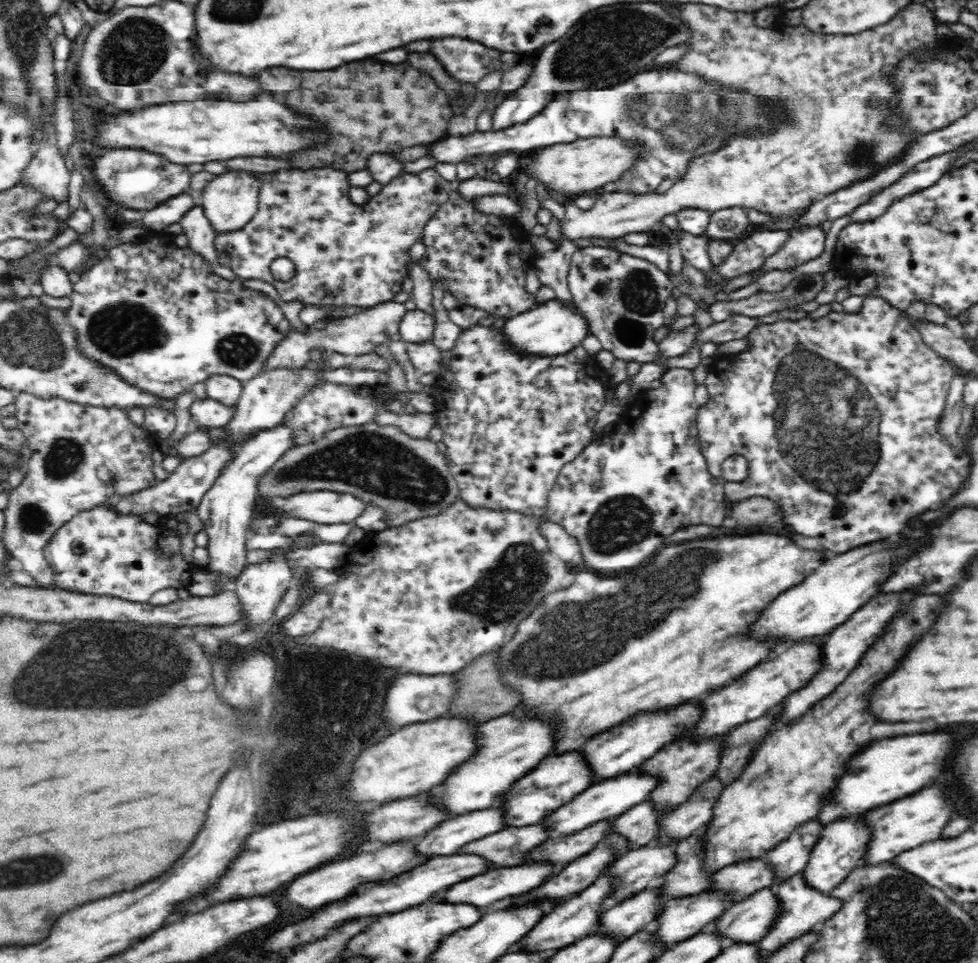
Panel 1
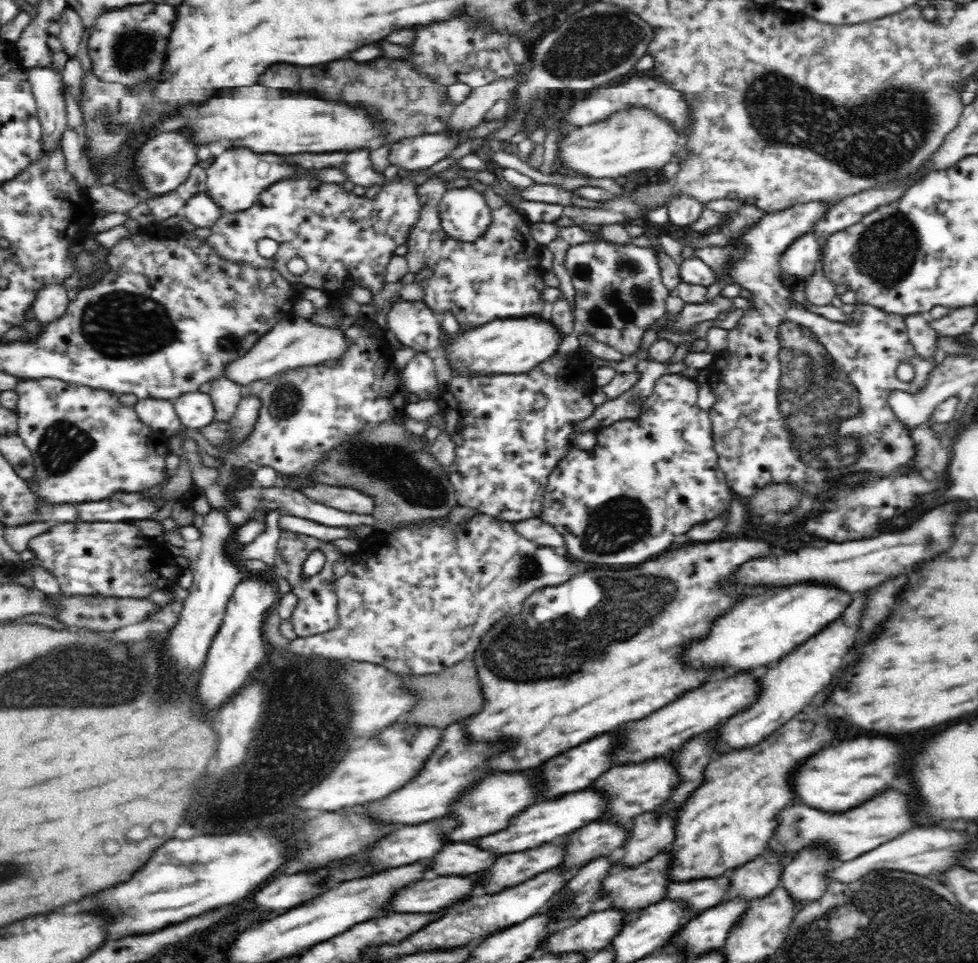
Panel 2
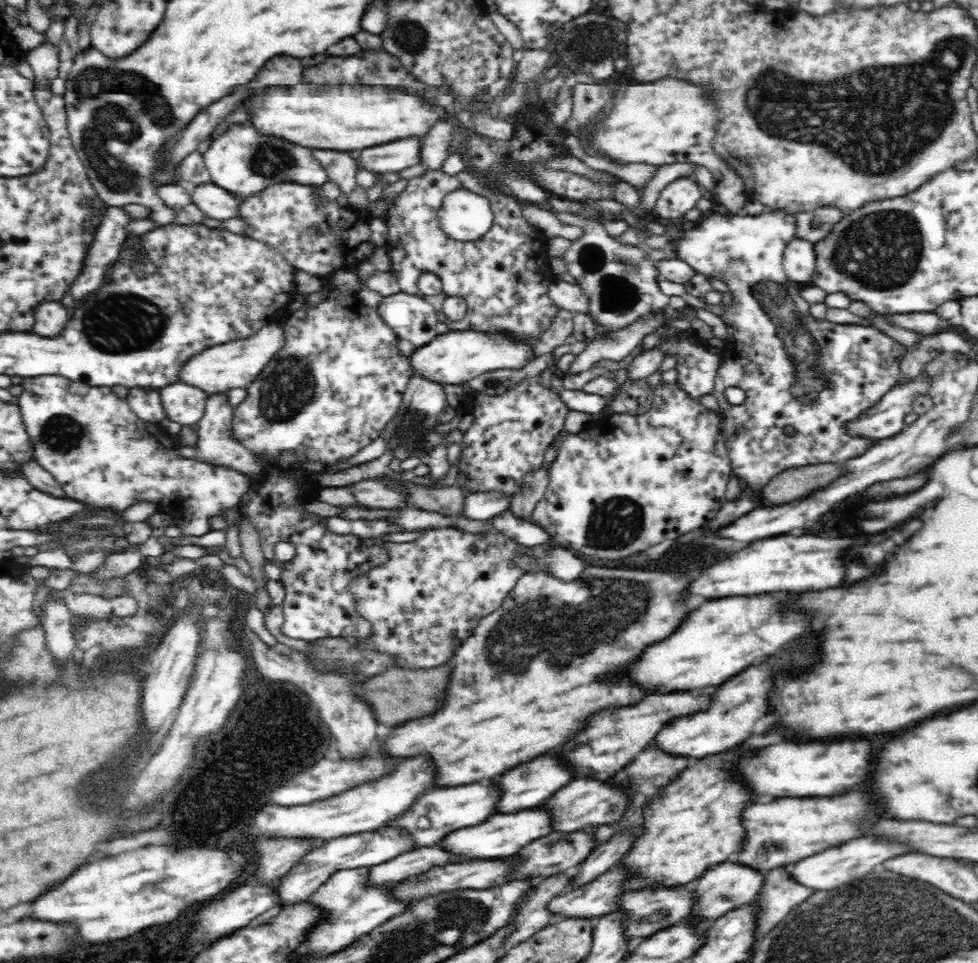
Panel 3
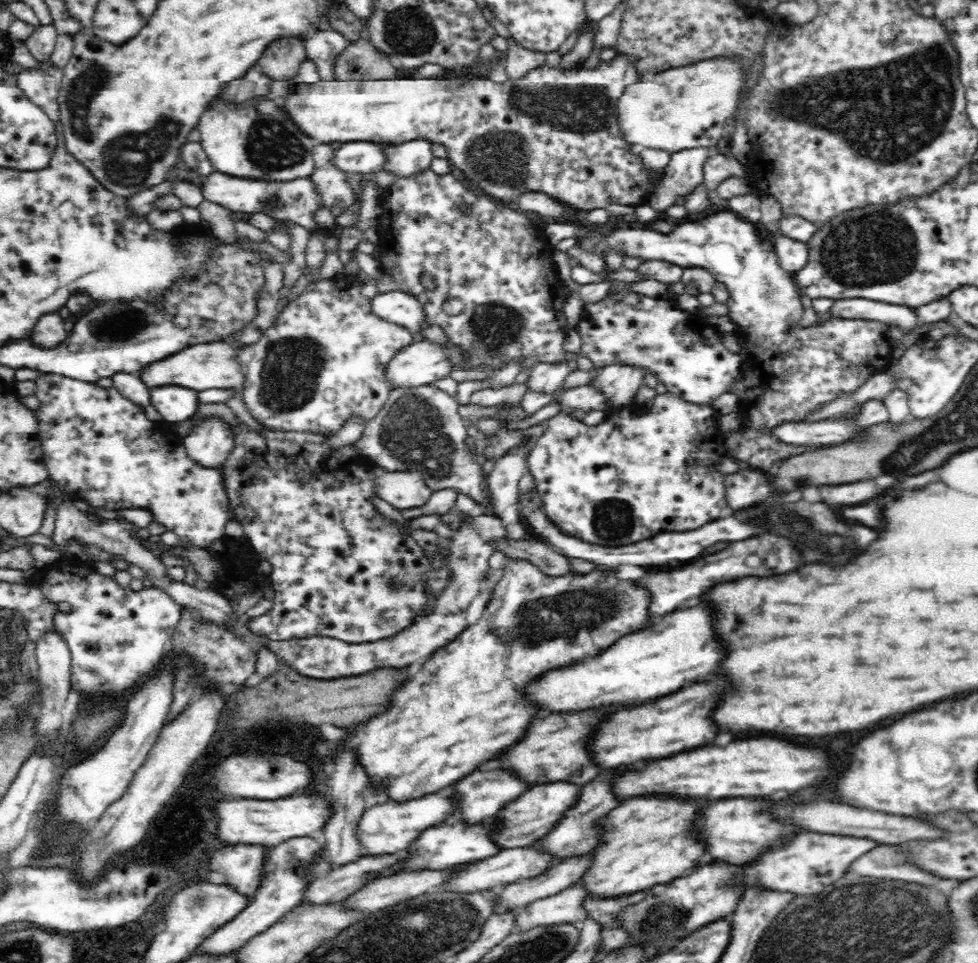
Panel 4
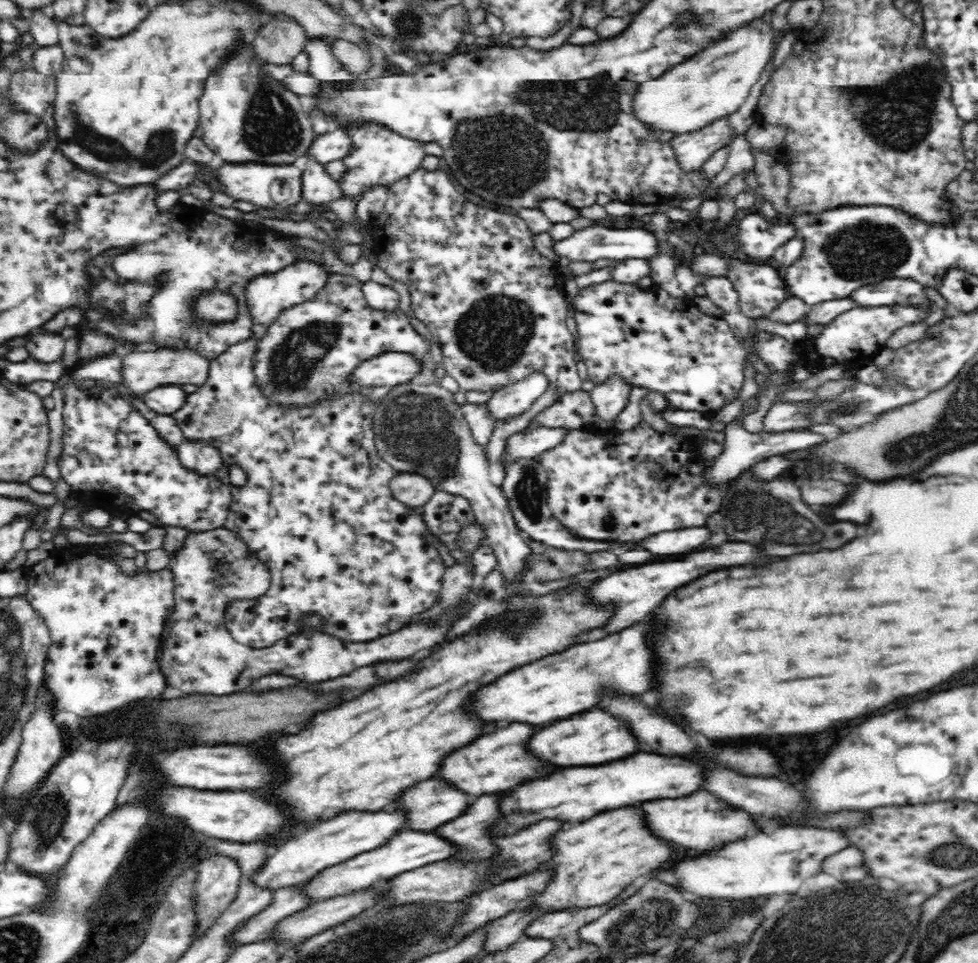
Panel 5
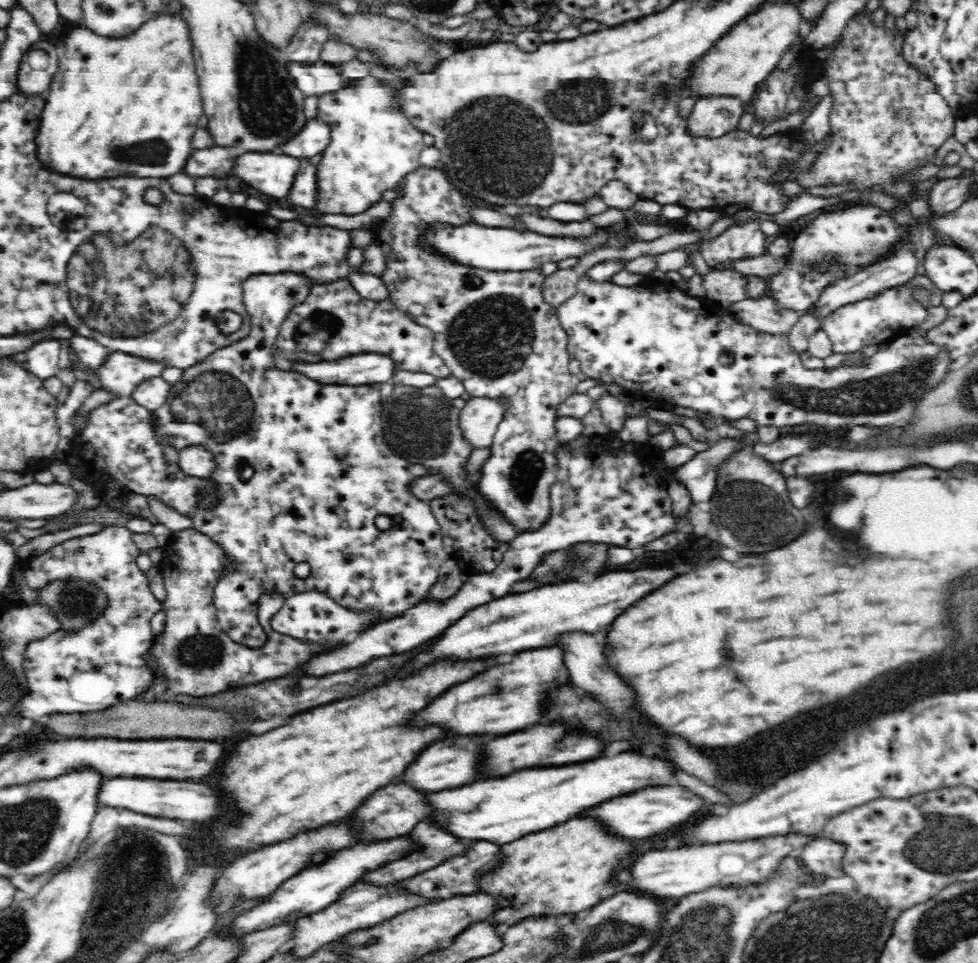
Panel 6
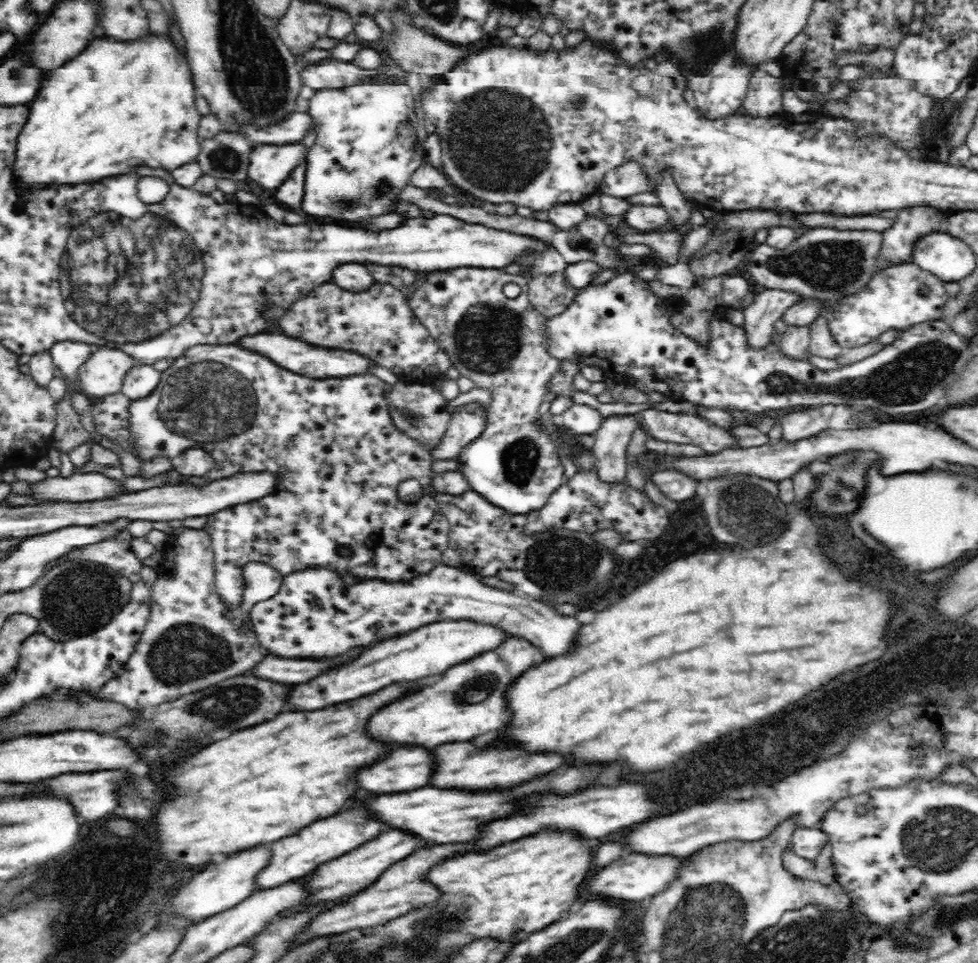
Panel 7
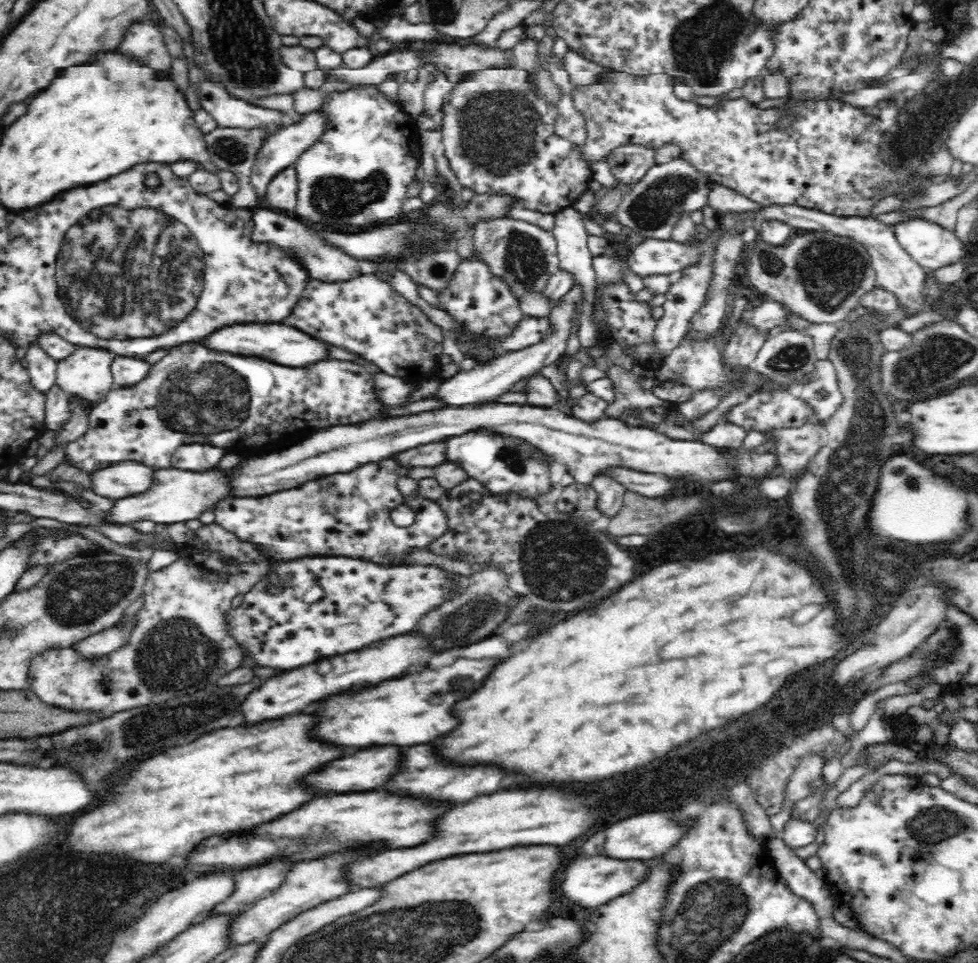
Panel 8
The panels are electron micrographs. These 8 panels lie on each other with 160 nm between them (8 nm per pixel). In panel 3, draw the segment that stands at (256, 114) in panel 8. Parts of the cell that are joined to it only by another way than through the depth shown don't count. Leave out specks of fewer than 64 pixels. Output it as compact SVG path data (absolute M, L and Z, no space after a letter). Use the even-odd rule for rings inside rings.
M422 136L392 141L363 148L355 153L359 168L370 172L401 172L421 162Z

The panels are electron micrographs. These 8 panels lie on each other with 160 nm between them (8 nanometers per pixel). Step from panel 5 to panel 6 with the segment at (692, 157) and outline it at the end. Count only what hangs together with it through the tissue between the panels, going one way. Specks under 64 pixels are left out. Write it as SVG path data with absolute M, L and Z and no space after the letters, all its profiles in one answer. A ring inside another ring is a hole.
M706 96L698 99L688 118L688 128L696 137L715 139L733 131L743 115L742 100L734 96Z

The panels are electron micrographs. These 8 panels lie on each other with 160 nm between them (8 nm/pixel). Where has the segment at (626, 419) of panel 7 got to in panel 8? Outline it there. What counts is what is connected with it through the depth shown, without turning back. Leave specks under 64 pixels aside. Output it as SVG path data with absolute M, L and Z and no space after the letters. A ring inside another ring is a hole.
M604 474L597 475L591 482L597 492L597 508L602 515L612 518L623 506L624 494L627 488L617 480Z

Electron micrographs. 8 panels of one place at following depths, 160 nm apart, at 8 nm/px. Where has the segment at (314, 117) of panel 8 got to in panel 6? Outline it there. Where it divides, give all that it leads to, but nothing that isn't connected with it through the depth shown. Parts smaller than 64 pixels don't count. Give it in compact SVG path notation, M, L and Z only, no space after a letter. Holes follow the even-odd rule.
M247 152L236 157L236 176L275 200L289 195L299 168L300 159L282 152Z

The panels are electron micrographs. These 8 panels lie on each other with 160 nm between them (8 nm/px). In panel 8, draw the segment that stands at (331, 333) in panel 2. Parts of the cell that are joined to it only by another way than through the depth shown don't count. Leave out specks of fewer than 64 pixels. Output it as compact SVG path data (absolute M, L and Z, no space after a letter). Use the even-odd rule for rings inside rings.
M77 347L69 357L57 362L56 385L67 394L84 398L85 404L98 404L113 388L111 364L116 357L108 350Z

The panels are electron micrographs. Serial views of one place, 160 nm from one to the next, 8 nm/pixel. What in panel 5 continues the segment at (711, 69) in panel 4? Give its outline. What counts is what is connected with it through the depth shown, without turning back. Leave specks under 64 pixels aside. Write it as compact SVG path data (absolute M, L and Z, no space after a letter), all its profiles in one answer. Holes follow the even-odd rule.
M762 18L739 27L726 39L702 49L664 75L638 84L633 97L634 116L652 131L671 132L673 136L699 131L714 120L727 118L744 104L750 89L758 82L760 72L770 60L772 40L774 32Z

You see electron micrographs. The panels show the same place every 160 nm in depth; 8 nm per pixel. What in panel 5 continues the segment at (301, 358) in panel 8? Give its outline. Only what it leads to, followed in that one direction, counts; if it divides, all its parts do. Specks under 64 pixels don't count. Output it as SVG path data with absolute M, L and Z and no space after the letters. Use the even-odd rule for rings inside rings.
M385 352L358 364L350 379L369 389L375 386L391 389L410 383L421 374L423 367L422 359L409 352Z

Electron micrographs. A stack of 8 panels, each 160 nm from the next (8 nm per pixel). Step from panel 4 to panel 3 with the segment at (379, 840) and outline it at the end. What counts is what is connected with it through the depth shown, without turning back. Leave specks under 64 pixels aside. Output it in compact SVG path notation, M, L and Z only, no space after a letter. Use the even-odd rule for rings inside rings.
M476 782L454 787L438 787L421 796L401 817L398 817L390 826L405 828L411 835L415 846L431 847L440 844L443 838L450 832L462 827L482 824L491 816L494 816L492 808L497 807L498 796L501 796L501 788L486 788L497 786L497 783ZM496 794L496 796L490 796ZM496 802L496 804L494 804Z

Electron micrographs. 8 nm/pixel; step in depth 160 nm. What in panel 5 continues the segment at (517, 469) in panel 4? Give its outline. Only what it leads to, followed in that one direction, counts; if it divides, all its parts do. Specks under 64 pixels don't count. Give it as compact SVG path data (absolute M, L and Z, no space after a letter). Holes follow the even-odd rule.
M536 428L534 431L527 431L520 435L515 435L509 439L509 444L506 445L504 454L501 454L501 464L504 461L513 461L518 457L533 457L542 454L554 446L558 446L567 430L558 428Z

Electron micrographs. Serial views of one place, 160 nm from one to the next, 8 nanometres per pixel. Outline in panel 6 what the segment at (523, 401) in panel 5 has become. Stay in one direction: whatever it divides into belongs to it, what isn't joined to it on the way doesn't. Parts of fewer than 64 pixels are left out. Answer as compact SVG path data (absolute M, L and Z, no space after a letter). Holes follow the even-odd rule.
M472 397L461 409L460 429L464 433L464 439L474 449L492 444L494 434L510 408L510 401L503 400L502 397L498 400Z

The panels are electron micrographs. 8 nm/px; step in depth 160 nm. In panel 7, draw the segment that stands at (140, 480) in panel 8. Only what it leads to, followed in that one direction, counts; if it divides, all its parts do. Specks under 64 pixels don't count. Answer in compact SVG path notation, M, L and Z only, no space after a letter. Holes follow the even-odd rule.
M74 472L68 478L59 475L29 484L29 492L22 495L33 499L35 505L47 505L104 500L122 494L120 485L100 472Z

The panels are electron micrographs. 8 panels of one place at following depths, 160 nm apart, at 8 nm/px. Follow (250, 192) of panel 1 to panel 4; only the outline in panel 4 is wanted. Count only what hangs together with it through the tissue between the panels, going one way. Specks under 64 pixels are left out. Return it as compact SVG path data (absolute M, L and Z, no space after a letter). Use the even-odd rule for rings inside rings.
M247 100L246 104L222 104L214 102L210 110L206 110L198 121L198 130L201 134L201 145L214 170L228 176L250 179L256 181L266 181L283 183L297 178L311 178L315 169L315 162L312 156L313 148L318 145L318 141L308 137L298 129L298 125L290 119L290 116L280 107L279 101L260 102L260 112L252 104L252 100Z

